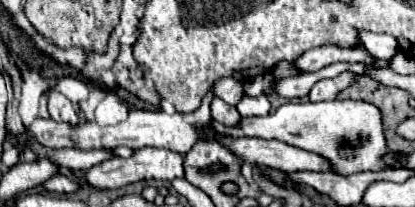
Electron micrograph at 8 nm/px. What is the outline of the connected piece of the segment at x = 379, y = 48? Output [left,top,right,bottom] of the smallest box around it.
[359,30,399,58]

